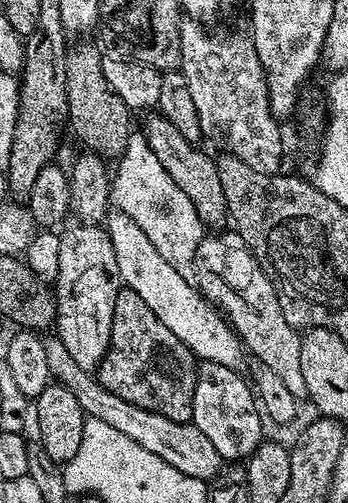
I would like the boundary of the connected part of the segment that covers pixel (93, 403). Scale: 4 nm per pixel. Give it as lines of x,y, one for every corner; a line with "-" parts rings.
55,336
44,339
47,350
47,364
49,365
50,375
60,385
72,390
75,400
79,400
81,411
95,420
104,420
111,428
116,428
125,436
130,436
131,440
149,452
154,452
160,459
167,461
173,468
178,468
187,476
195,476
196,479
207,482
213,477
223,465
223,459
215,450
215,446
208,439
204,432
192,422
172,421
169,417
161,413
151,412
149,409
139,408
122,397
115,396
114,393
107,392
92,373
80,369
75,360
71,360
71,352
63,348
63,340

